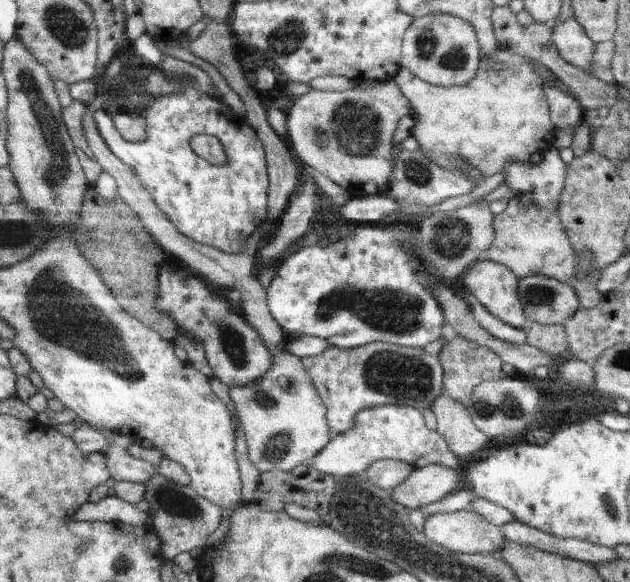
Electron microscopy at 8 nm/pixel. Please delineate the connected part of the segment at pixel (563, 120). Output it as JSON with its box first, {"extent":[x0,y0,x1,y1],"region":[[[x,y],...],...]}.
{"extent":[542,85,584,130],"region":[[[542,85],[544,88],[544,97],[552,109],[550,118],[556,130],[567,128],[574,123],[579,123],[584,119],[584,110],[578,104],[578,101],[572,94],[558,87]]]}

